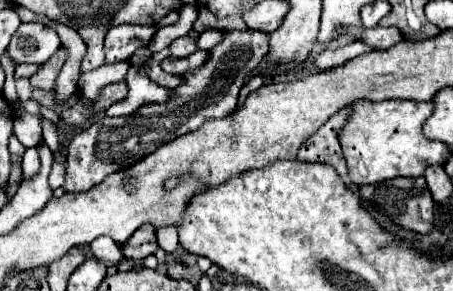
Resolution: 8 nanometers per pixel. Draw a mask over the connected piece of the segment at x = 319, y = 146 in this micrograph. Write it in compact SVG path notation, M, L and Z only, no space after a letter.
M336 112L312 138L308 138L300 150L298 160L302 162L328 162L334 166L340 178L346 178L346 160L338 142L338 126L344 126L344 118Z

